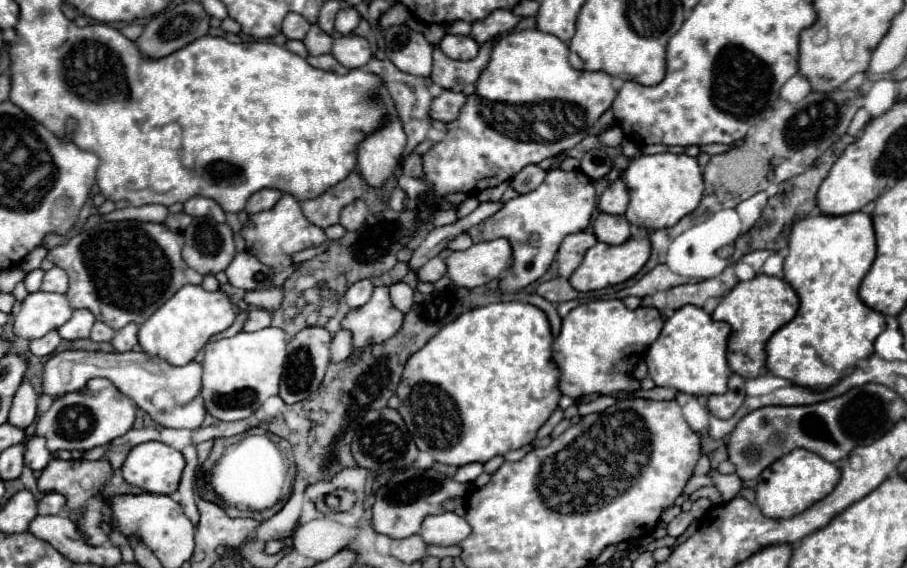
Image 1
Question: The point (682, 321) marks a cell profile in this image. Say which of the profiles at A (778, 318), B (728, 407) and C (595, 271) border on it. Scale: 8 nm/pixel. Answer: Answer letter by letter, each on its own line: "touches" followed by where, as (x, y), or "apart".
A: touches (726, 340)
B: touches (722, 392)
C: apart

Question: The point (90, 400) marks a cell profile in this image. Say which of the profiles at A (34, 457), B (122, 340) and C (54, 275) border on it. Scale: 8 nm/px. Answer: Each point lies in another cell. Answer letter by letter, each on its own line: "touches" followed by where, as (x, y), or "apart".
A: touches (46, 441)
B: apart
C: apart

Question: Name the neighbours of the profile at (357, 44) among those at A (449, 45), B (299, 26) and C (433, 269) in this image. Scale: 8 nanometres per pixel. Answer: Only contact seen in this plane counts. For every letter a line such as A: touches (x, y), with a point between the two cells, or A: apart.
A: apart
B: apart
C: apart

